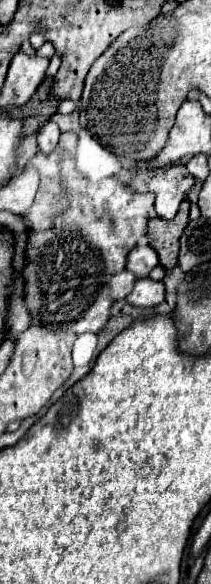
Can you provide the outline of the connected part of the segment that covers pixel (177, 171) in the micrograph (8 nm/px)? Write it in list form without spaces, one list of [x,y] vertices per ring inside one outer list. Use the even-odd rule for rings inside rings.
[[[180,164],[158,172],[140,172],[130,182],[134,192],[152,192],[156,196],[156,214],[164,220],[176,216],[180,202],[192,186],[194,176]]]

